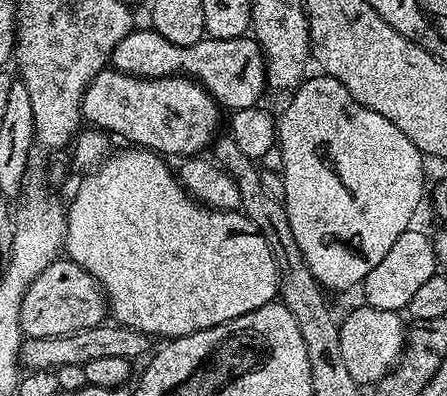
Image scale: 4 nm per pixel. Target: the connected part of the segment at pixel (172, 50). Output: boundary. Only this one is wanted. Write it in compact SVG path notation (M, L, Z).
M144 28L132 29L121 44L111 53L110 65L119 70L122 74L131 74L134 78L173 78L176 76L193 76L194 81L203 86L219 103L220 107L234 112L241 108L260 105L259 97L267 90L267 61L263 55L263 50L254 37L244 36L233 40L217 40L204 36L197 44L192 46L182 46L181 44L169 44L165 36L161 36L157 31Z

